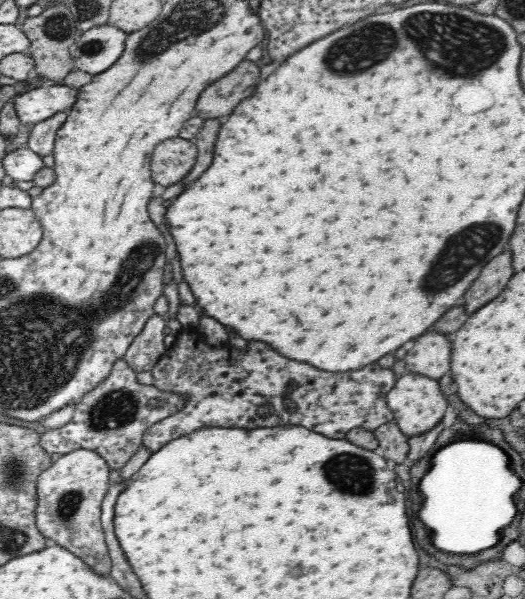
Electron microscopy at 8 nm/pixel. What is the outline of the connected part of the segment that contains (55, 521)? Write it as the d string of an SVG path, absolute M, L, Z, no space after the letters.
M77 449L60 456L35 482L35 524L39 533L55 538L59 546L65 546L69 553L77 554L77 558L101 576L109 576L111 572L111 558L105 546L100 519L102 501L110 489L109 473L109 465L101 455L91 450Z

